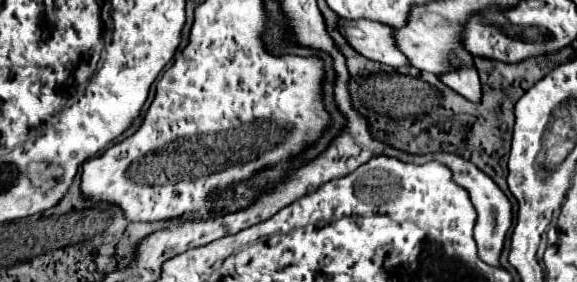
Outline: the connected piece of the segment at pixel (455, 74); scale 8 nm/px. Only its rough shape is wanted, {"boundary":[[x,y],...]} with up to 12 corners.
{"boundary":[[474,67],[452,69],[440,81],[470,101],[482,97]]}

